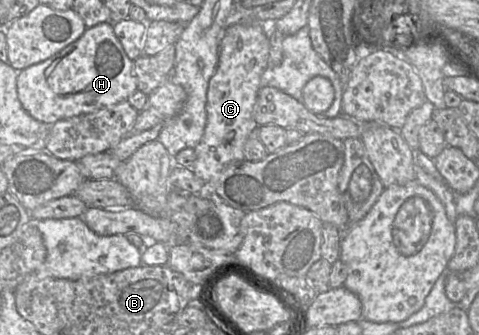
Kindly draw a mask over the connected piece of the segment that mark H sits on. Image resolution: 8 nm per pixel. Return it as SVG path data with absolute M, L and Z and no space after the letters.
M110 21L86 28L82 36L53 57L29 66L17 76L17 93L25 111L49 125L126 101L137 90L134 61L125 53Z

